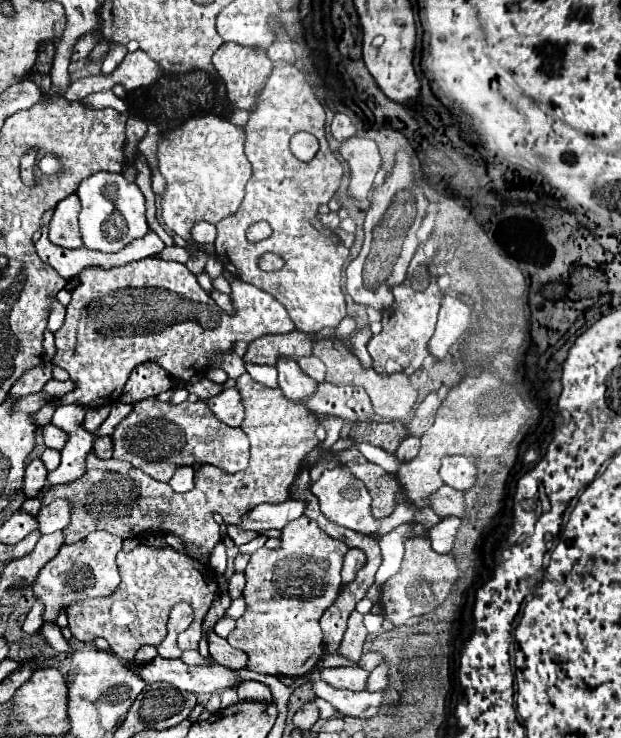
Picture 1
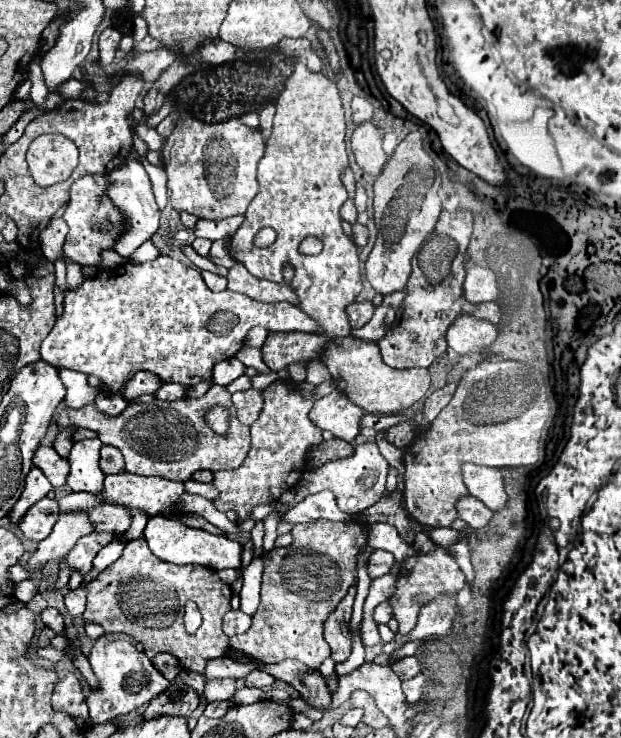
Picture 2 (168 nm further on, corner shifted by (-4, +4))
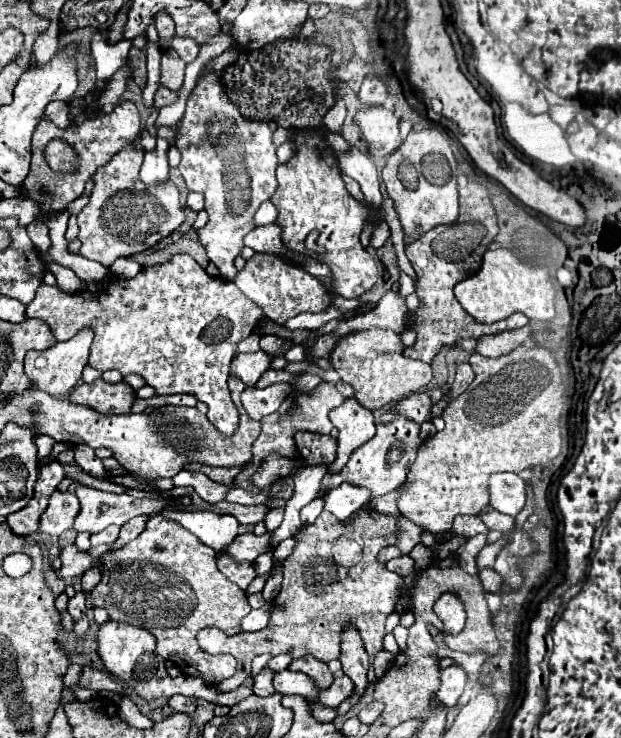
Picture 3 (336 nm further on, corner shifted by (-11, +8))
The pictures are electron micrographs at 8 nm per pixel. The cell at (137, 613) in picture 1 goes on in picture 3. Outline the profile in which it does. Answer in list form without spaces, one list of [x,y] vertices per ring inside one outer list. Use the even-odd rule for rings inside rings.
[[[150,516],[146,522],[144,532],[128,542],[124,548],[104,554],[98,560],[92,560],[88,552],[78,552],[74,546],[68,546],[60,552],[60,570],[58,576],[82,576],[84,570],[94,566],[96,562],[104,562],[102,570],[102,580],[98,586],[90,592],[92,604],[108,610],[110,620],[114,622],[126,622],[130,626],[138,626],[148,630],[150,634],[156,636],[156,652],[164,658],[174,662],[182,674],[186,676],[200,676],[206,684],[218,684],[224,678],[230,678],[236,672],[236,658],[230,654],[206,654],[198,640],[196,634],[202,628],[220,628],[224,634],[232,636],[242,632],[240,630],[240,618],[248,614],[252,608],[246,602],[246,594],[236,588],[216,566],[216,550],[208,548],[202,544],[196,536],[192,536],[186,528],[178,526],[172,520],[166,520],[162,516]]]

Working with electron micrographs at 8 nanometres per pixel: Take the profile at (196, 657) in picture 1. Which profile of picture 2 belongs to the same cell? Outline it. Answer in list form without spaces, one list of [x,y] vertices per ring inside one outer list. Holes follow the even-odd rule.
[[[225,656],[225,660],[213,660],[211,664],[207,664],[207,678],[227,678],[227,676],[245,678],[247,674],[251,674],[257,668],[259,666],[253,664],[253,662],[249,662],[249,664],[237,664],[231,658]]]

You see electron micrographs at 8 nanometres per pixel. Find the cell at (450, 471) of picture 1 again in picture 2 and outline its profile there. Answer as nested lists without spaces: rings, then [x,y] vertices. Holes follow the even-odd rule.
[[[465,464],[463,480],[477,500],[481,500],[489,510],[501,510],[509,496],[503,484],[503,472],[497,468],[481,468],[475,464]]]

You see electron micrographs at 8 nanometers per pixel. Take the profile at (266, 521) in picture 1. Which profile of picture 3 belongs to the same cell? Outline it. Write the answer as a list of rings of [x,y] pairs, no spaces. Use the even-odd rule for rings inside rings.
[[[340,484],[322,496],[324,510],[334,514],[338,520],[346,520],[352,512],[366,506],[370,502],[370,492],[366,488],[358,488],[352,484]]]

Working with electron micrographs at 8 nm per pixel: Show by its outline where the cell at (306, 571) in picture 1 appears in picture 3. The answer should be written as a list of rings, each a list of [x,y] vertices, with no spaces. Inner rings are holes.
[[[370,508],[360,510],[358,516],[354,518],[354,522],[350,522],[350,524],[344,524],[344,522],[336,520],[332,514],[322,512],[314,524],[304,526],[298,532],[298,544],[294,546],[292,556],[288,556],[288,560],[284,560],[284,582],[282,582],[282,588],[280,588],[278,596],[272,600],[274,608],[272,608],[272,620],[268,622],[268,626],[260,632],[240,632],[236,636],[224,636],[216,628],[206,628],[206,630],[198,632],[198,642],[212,644],[214,650],[218,650],[218,652],[230,652],[238,660],[236,676],[232,676],[228,680],[222,680],[216,688],[220,692],[228,692],[232,688],[242,686],[248,680],[252,660],[260,654],[272,654],[272,656],[290,654],[292,658],[302,658],[306,654],[312,654],[322,662],[330,662],[330,660],[338,658],[338,654],[340,654],[340,630],[342,630],[342,626],[346,624],[348,618],[360,618],[358,628],[360,628],[364,648],[370,656],[376,656],[382,650],[382,638],[386,634],[384,620],[394,610],[396,600],[400,596],[400,590],[398,590],[400,576],[388,572],[382,564],[376,562],[376,556],[378,556],[380,548],[396,544],[394,532],[396,532],[396,516],[386,516],[386,514],[380,514],[380,512],[370,510]],[[338,538],[350,538],[350,540],[354,540],[362,546],[360,548],[360,560],[356,564],[342,566],[334,560],[332,548],[334,548],[334,542]]]

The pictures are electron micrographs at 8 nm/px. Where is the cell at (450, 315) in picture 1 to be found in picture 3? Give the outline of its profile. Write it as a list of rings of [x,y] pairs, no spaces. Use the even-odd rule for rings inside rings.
[[[524,326],[518,330],[508,330],[508,332],[500,332],[496,336],[482,336],[480,340],[476,340],[476,352],[488,358],[498,358],[504,356],[508,352],[512,352],[514,348],[518,348],[520,344],[528,342],[532,328]]]

